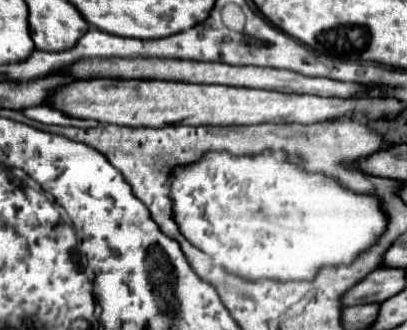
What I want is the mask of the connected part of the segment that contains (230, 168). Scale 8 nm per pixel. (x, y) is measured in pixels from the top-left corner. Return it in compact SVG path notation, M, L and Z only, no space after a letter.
M205 153L199 163L193 163L189 167L175 169L175 177L171 183L171 197L173 197L173 211L175 211L175 221L183 233L183 225L193 225L193 239L199 239L199 249L211 255L221 267L227 271L241 275L245 279L277 279L277 281L289 281L289 279L313 279L315 273L323 265L341 265L341 263L351 263L361 251L371 247L377 237L385 231L387 227L387 215L379 207L379 201L371 195L359 195L349 189L339 187L333 179L327 179L323 175L309 175L301 171L299 167L285 165L279 155L265 155L265 157L233 157L231 153Z

